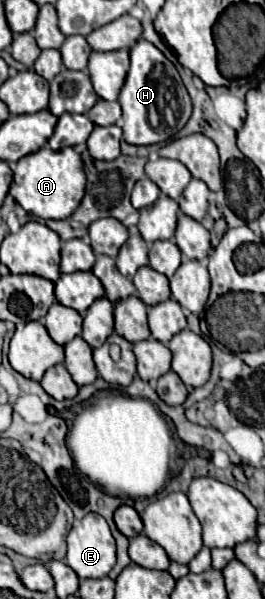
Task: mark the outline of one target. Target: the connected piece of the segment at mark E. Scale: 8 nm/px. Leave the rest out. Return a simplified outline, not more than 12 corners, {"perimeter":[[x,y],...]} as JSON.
{"perimeter":[[99,513],[67,537],[65,563],[81,577],[105,577],[115,539]]}

